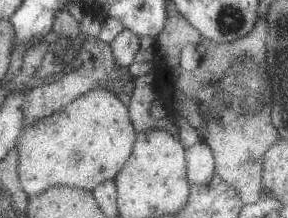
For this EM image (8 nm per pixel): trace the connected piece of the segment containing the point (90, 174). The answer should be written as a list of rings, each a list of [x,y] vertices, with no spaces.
[[[97,89],[80,96],[64,110],[25,126],[17,141],[19,174],[30,200],[54,186],[94,191],[102,182],[116,179],[127,166],[138,133],[126,106],[114,91]]]

